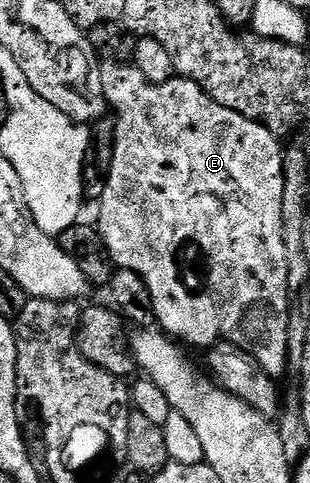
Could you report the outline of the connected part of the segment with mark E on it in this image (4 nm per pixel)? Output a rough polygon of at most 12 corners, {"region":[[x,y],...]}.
{"region":[[100,67],[96,227],[157,327],[289,366],[283,141]]}

